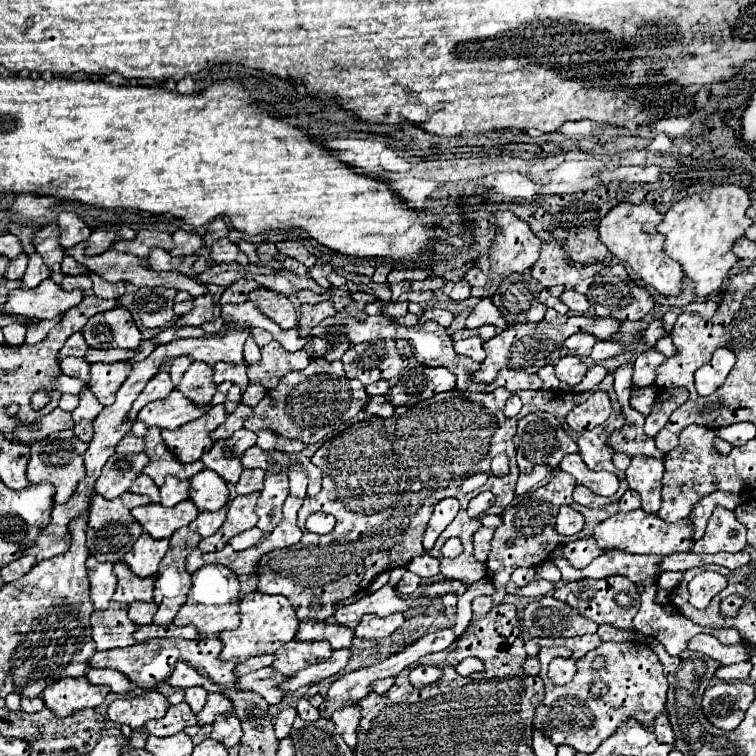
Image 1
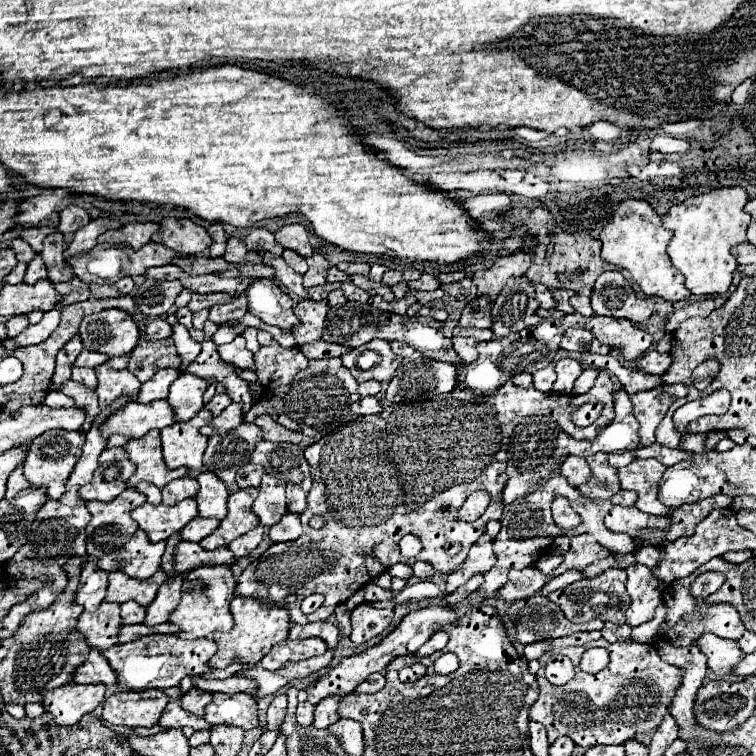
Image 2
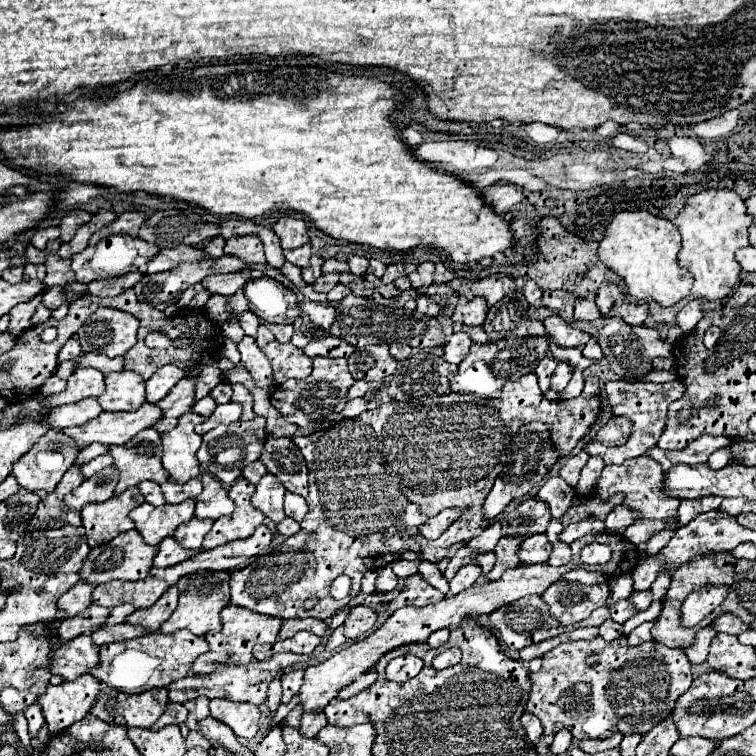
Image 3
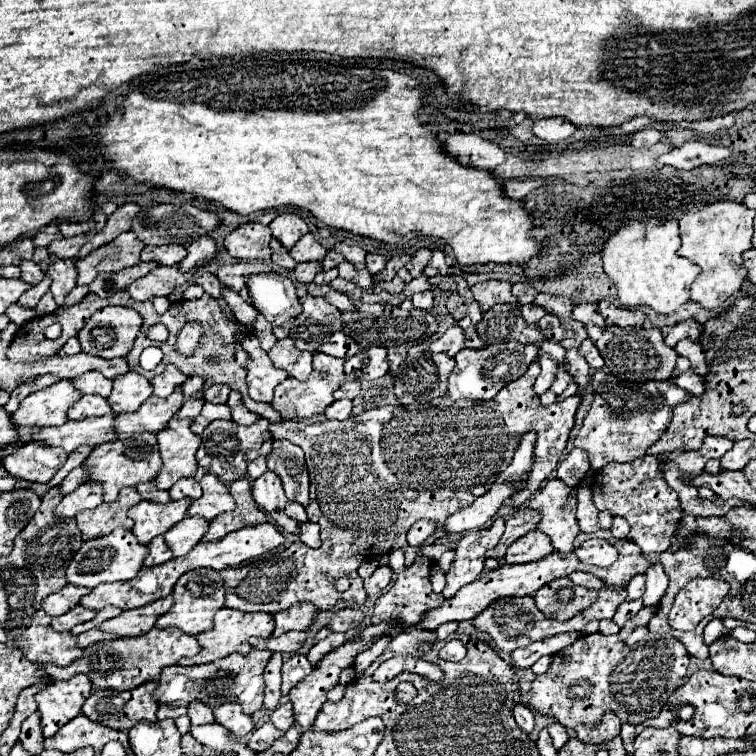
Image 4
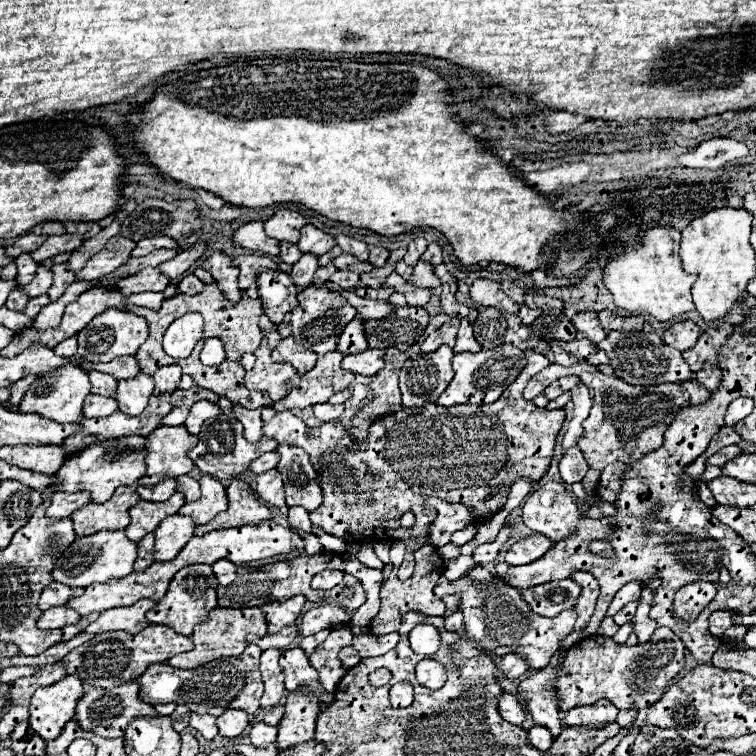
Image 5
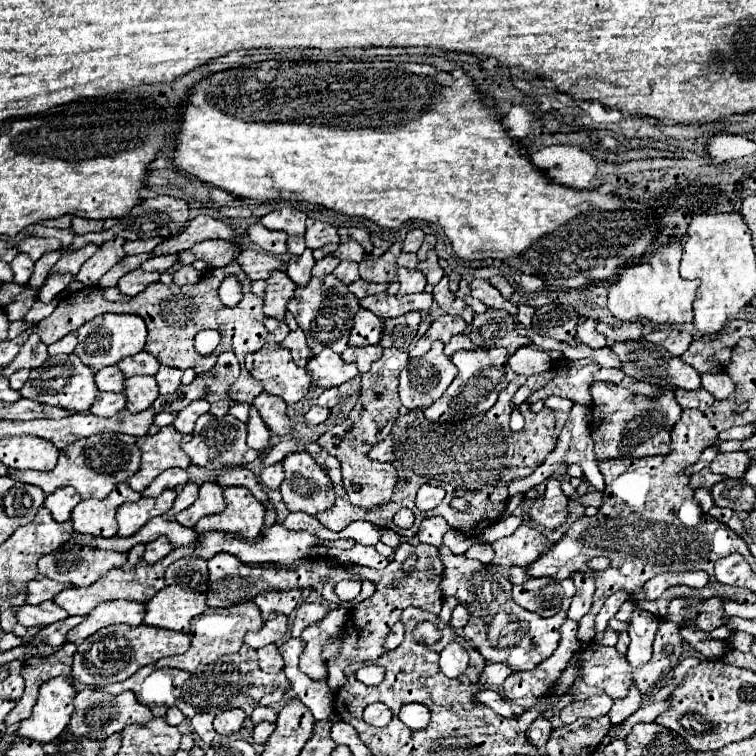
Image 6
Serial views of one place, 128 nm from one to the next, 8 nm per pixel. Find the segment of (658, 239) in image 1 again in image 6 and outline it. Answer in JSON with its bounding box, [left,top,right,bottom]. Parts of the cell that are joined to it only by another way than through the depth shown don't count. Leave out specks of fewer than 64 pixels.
[608,244,698,324]

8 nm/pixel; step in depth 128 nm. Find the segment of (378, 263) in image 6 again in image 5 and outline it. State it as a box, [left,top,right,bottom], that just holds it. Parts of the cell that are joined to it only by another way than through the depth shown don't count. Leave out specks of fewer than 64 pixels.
[358,248,406,288]

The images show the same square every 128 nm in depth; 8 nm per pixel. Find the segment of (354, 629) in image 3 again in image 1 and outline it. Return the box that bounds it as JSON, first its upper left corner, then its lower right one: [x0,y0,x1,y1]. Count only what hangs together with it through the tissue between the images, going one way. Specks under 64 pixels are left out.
[354,612,404,640]

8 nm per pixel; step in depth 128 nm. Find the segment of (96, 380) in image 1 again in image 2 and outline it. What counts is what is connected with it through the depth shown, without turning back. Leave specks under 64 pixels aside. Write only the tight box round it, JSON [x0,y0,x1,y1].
[96,366,142,410]

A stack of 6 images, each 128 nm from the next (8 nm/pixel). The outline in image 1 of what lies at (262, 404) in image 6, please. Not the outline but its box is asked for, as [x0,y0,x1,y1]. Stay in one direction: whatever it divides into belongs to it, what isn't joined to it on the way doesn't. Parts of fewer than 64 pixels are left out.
[256,374,629,620]

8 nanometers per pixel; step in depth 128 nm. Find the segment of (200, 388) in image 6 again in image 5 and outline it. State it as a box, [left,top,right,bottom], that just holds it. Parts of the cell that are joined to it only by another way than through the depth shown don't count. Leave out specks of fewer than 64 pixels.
[172,386,218,406]

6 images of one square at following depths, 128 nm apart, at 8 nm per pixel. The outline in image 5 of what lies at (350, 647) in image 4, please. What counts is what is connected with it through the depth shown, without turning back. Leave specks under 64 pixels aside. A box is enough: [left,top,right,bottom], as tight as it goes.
[276,692,318,750]

